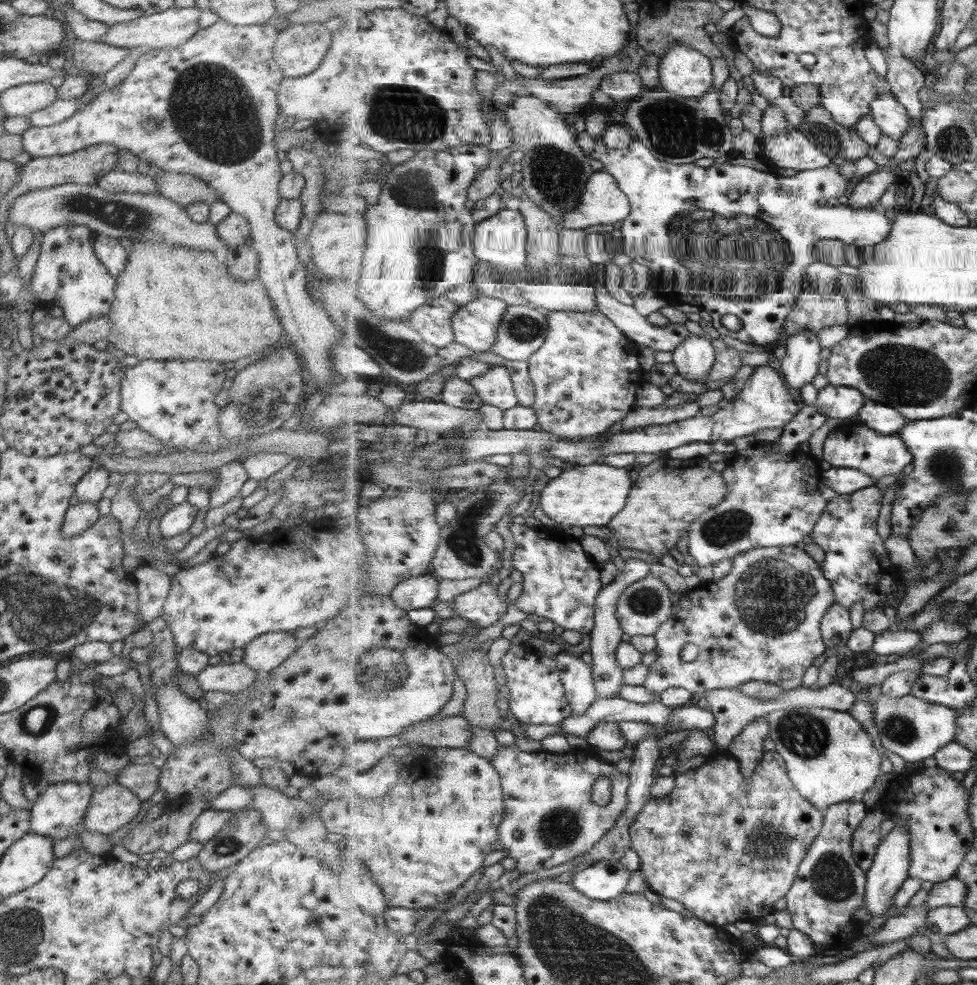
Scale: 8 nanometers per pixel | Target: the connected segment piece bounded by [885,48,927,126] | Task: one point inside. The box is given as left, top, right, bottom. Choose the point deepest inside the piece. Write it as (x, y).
(907, 81)

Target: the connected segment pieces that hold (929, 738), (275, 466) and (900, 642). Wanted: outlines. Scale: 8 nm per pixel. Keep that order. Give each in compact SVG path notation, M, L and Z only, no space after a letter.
M881 693L874 701L874 724L878 729L880 744L910 764L934 758L939 748L953 742L958 727L957 721L955 708L922 700L911 694L903 698L891 698Z
M253 452L249 456L245 456L240 463L248 478L259 481L266 480L268 476L281 470L291 459L289 454L282 452Z
M891 629L876 636L872 655L897 655L908 656L920 651L923 648L921 634L918 631L898 630L891 632Z

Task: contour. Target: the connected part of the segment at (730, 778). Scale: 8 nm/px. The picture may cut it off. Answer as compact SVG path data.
M716 750L709 757L708 762L704 766L701 766L701 768L677 775L675 788L667 798L660 799L652 796L646 802L646 805L639 811L633 824L630 825L631 848L639 856L639 868L643 871L649 883L650 890L659 896L678 901L684 905L684 908L701 920L722 927L725 924L735 924L735 922L739 921L752 922L760 918L765 918L777 911L775 904L781 898L786 898L787 893L793 888L795 881L798 879L800 864L806 859L810 847L813 846L818 836L822 834L825 819L825 812L819 810L810 800L807 800L793 784L786 761L776 750L766 752L763 761L757 766L754 778L752 778L752 784L746 784L744 774L742 773L742 765L739 764L737 758L727 750L722 750L721 752Z

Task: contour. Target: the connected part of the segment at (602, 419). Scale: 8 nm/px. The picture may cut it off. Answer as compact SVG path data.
M598 309L589 312L550 311L548 331L543 346L528 358L530 377L535 385L533 408L542 431L557 435L567 442L599 437L634 409L637 393L645 381L645 371L639 364L641 346L632 341L605 313Z

